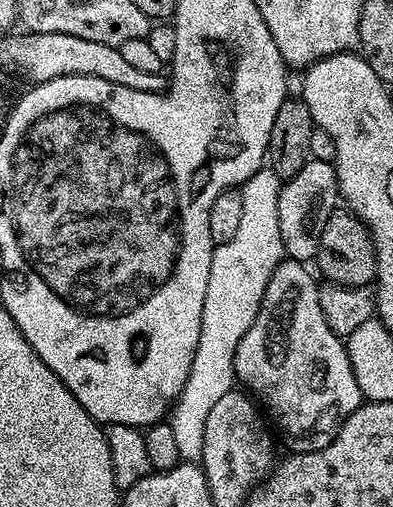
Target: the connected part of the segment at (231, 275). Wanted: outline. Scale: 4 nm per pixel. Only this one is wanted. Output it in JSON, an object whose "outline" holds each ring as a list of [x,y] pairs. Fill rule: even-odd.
{"outline":[[[271,168],[254,172],[241,185],[243,216],[235,236],[222,246],[213,247],[211,276],[207,280],[207,296],[203,300],[199,344],[191,372],[183,392],[171,407],[167,421],[175,435],[179,456],[186,462],[200,463],[203,456],[203,436],[207,433],[207,416],[216,402],[235,389],[235,352],[239,340],[251,328],[261,307],[267,284],[275,268],[286,257],[279,232],[279,192],[283,179]]]}

